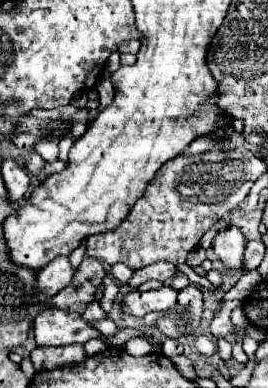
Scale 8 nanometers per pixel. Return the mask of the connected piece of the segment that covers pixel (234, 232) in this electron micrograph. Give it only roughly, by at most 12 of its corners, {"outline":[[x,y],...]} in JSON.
{"outline":[[229,226],[213,240],[213,250],[229,272],[243,274],[245,238]]}

